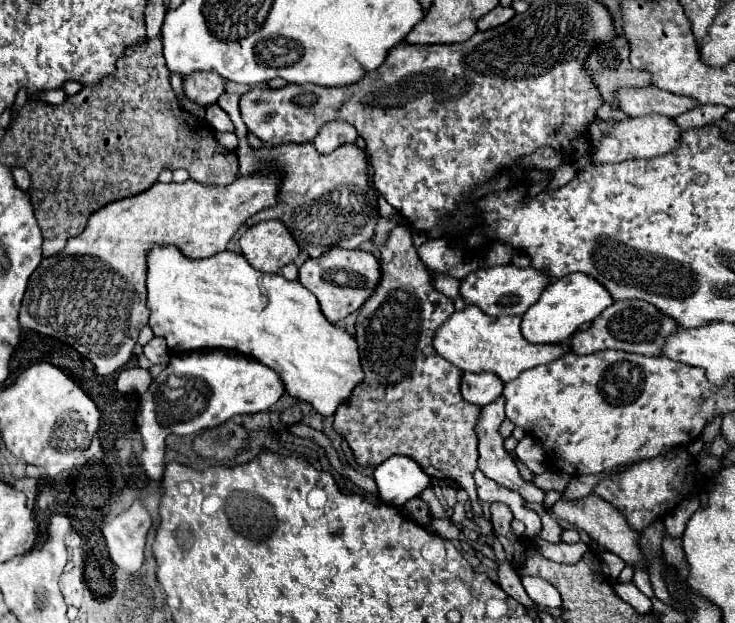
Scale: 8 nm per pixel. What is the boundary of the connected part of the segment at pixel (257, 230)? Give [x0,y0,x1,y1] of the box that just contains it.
[239,220,299,274]

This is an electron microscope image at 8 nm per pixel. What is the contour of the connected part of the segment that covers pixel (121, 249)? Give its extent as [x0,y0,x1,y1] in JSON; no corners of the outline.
[19,172,279,376]

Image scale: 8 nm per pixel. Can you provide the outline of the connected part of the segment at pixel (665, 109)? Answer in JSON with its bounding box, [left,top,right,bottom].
[615,86,697,118]

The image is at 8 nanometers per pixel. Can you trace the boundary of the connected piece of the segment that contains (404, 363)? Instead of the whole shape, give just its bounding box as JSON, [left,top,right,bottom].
[333,226,482,517]

